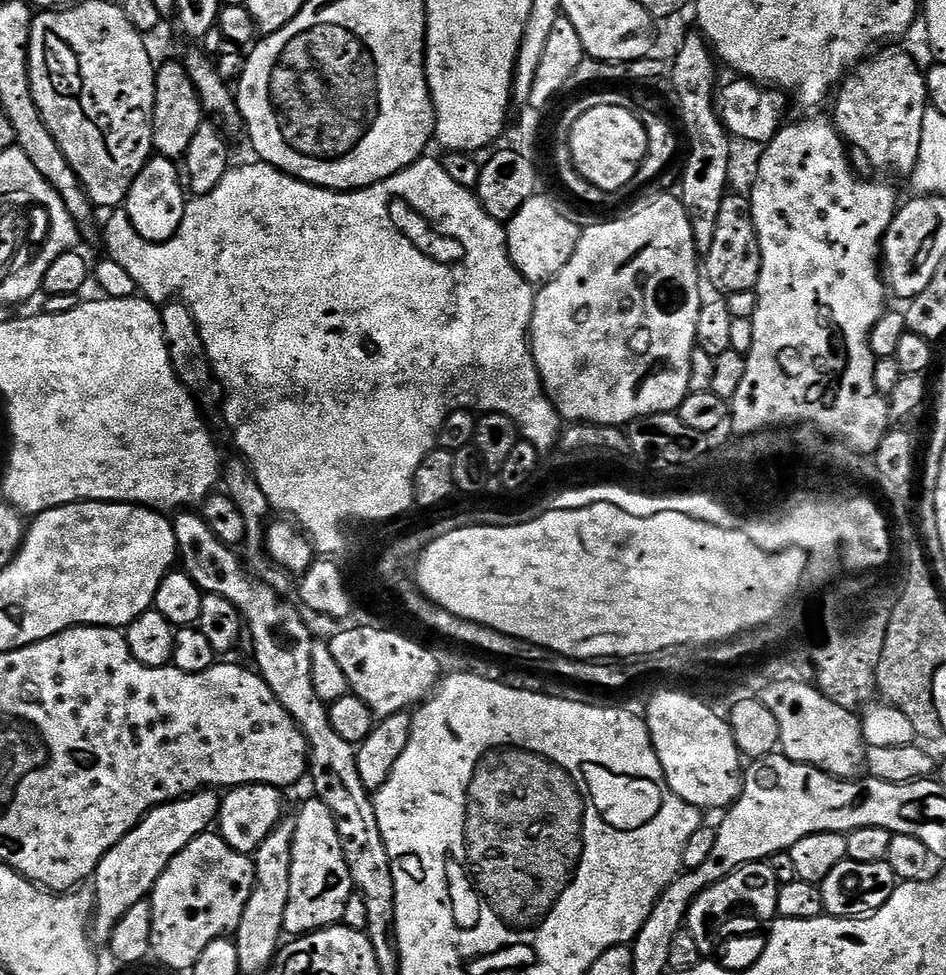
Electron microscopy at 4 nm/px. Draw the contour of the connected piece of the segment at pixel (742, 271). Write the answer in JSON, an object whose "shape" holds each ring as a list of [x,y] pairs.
{"shape":[[[728,194],[724,197],[722,207],[718,210],[718,226],[714,230],[714,242],[710,246],[710,250],[703,253],[702,256],[703,275],[706,277],[707,283],[709,280],[720,291],[717,292],[720,294],[738,294],[738,290],[755,289],[762,270],[762,254],[760,253],[760,243],[752,217],[752,201],[747,195],[732,195]]]}

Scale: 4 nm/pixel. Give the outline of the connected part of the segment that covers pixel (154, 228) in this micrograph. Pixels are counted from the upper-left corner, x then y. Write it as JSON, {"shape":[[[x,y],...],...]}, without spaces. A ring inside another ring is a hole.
{"shape":[[[156,154],[144,163],[138,178],[134,178],[130,186],[126,201],[126,209],[128,208],[126,219],[132,224],[132,230],[143,240],[148,240],[152,244],[161,244],[174,238],[184,217],[185,203],[186,184],[177,161],[167,160],[166,157]]]}

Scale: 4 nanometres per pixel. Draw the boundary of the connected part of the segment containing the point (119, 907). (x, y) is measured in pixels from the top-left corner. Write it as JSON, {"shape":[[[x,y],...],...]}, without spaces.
{"shape":[[[201,790],[193,792],[191,796],[184,796],[181,800],[172,800],[169,804],[158,806],[150,810],[144,816],[144,820],[138,822],[138,826],[134,826],[134,830],[130,830],[130,834],[126,834],[122,842],[118,842],[118,846],[109,850],[102,858],[102,862],[98,862],[94,877],[94,885],[96,884],[96,888],[94,887],[94,919],[90,925],[90,935],[97,945],[107,945],[109,938],[112,937],[114,926],[118,926],[122,914],[126,914],[130,906],[138,906],[138,902],[148,900],[151,897],[153,886],[158,882],[158,878],[162,878],[168,863],[179,852],[186,850],[186,846],[190,846],[194,838],[203,836],[217,823],[220,801],[221,797],[215,791]]]}

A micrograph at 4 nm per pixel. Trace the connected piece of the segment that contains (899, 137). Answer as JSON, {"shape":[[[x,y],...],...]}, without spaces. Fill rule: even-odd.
{"shape":[[[888,47],[861,60],[839,85],[834,123],[845,145],[856,147],[870,167],[908,178],[918,162],[923,115],[930,107],[928,81],[910,53]]]}

